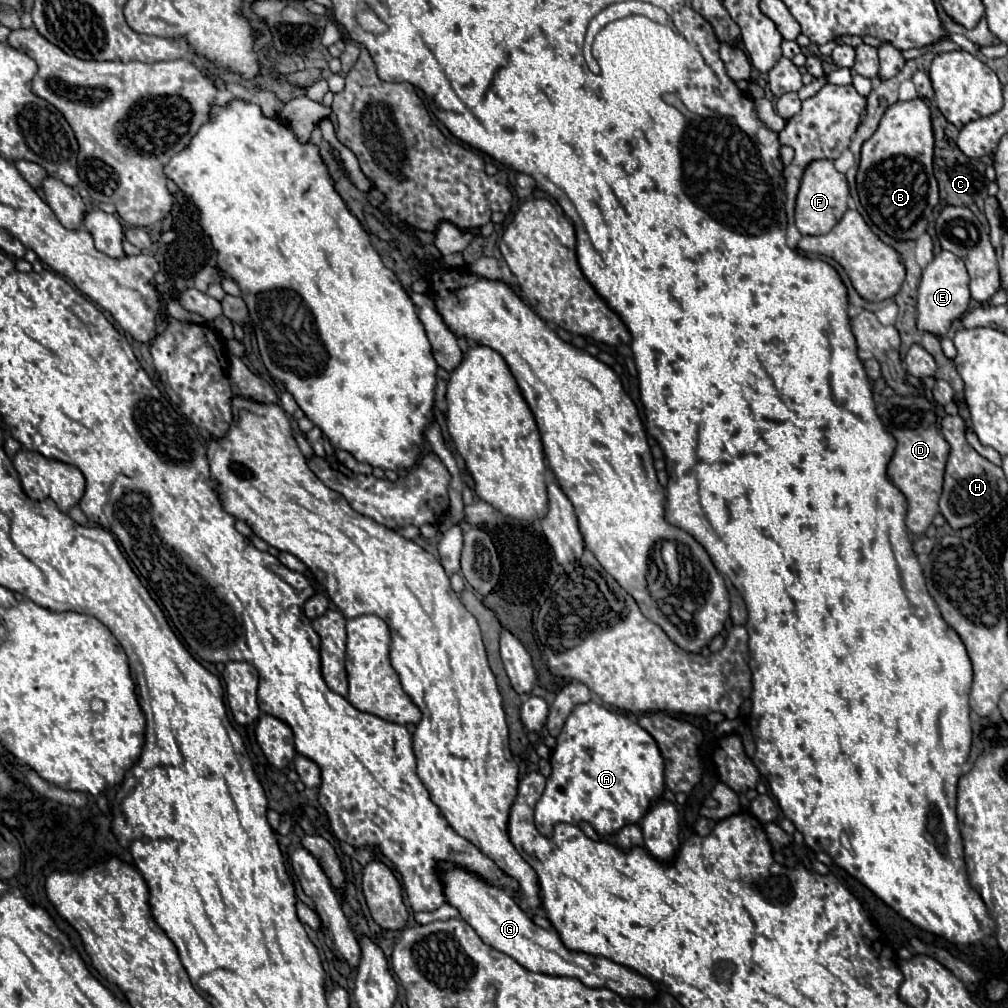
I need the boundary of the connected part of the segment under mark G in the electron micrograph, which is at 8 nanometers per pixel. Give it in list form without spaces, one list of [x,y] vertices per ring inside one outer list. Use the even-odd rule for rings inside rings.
[[[438,864],[438,874],[444,880],[444,894],[448,904],[460,910],[462,920],[466,920],[488,946],[512,956],[526,970],[550,976],[578,978],[584,986],[606,986],[608,990],[614,990],[622,998],[654,998],[654,994],[658,994],[648,978],[636,974],[626,966],[620,966],[602,956],[590,956],[566,950],[564,944],[560,942],[560,936],[554,930],[544,930],[536,926],[518,906],[514,896],[508,894],[506,890],[490,886],[480,878],[476,878],[474,874],[466,872],[464,868],[452,864]]]

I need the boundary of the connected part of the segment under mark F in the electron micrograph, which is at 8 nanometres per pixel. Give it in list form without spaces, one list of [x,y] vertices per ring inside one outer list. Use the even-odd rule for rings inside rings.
[[[816,160],[812,162],[802,178],[798,200],[796,200],[796,226],[800,234],[826,234],[830,232],[836,224],[838,218],[848,210],[848,180],[842,172],[834,168],[832,160]]]

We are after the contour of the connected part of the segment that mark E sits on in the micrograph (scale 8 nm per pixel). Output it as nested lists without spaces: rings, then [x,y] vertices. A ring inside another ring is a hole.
[[[940,252],[922,272],[922,282],[918,286],[918,330],[930,332],[934,336],[946,336],[952,322],[966,314],[970,306],[970,276],[966,274],[964,262],[952,252]]]

